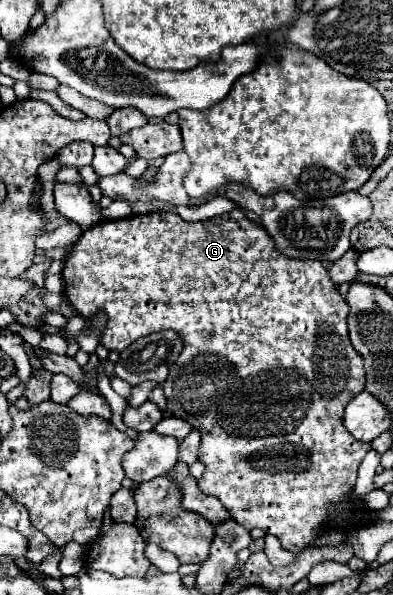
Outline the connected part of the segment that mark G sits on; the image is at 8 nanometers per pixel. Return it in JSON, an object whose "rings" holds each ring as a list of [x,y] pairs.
{"rings":[[[233,209],[227,215],[219,215],[197,223],[183,221],[177,213],[171,213],[171,211],[153,211],[143,215],[131,215],[117,221],[105,221],[105,223],[101,221],[99,225],[93,225],[91,229],[83,231],[77,243],[71,247],[63,263],[61,275],[65,283],[65,289],[63,289],[65,299],[75,307],[77,315],[87,321],[87,325],[99,313],[107,317],[107,325],[101,333],[99,343],[109,351],[123,351],[133,341],[149,333],[157,333],[165,329],[173,329],[175,333],[179,333],[183,341],[183,351],[177,357],[177,361],[171,365],[169,375],[163,381],[167,411],[171,411],[173,417],[187,421],[193,429],[199,429],[201,433],[199,461],[205,465],[205,473],[199,477],[199,489],[207,495],[215,495],[239,525],[243,525],[249,531],[253,527],[259,527],[265,533],[275,535],[285,549],[293,553],[303,553],[315,539],[323,537],[323,533],[327,533],[329,529],[339,529],[335,525],[335,517],[329,515],[329,507],[337,507],[339,517],[349,521],[349,525],[341,527],[343,535],[347,535],[351,529],[359,529],[369,523],[367,509],[349,511],[351,501],[347,499],[347,495],[355,485],[357,467],[363,461],[365,453],[371,449],[371,445],[357,441],[355,437],[351,437],[351,433],[347,433],[347,429],[343,429],[343,409],[347,401],[351,401],[351,397],[355,397],[365,389],[365,369],[363,369],[363,359],[353,349],[347,335],[349,305],[339,295],[337,285],[331,281],[323,263],[311,261],[311,259],[295,261],[291,257],[283,257],[283,253],[275,249],[275,241],[271,241],[271,235],[263,227],[251,223],[243,215],[243,209]]]}

